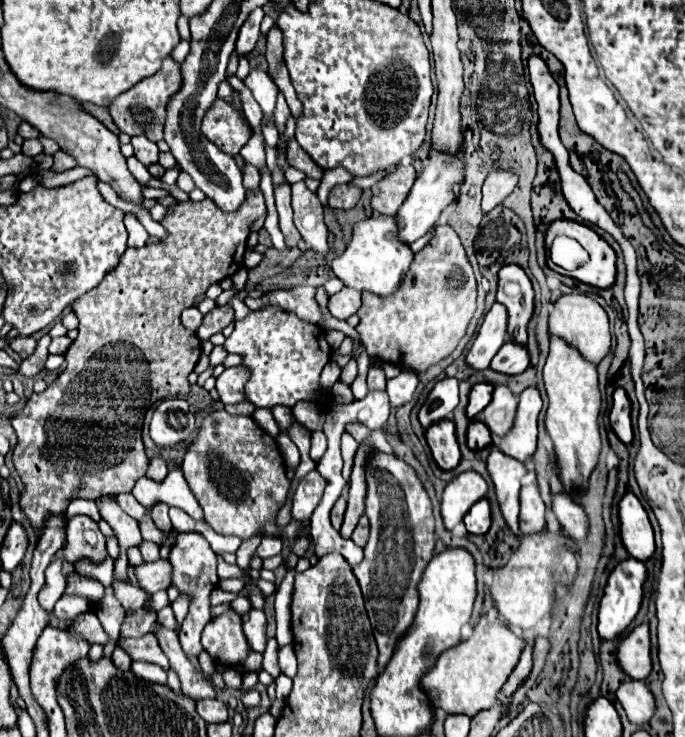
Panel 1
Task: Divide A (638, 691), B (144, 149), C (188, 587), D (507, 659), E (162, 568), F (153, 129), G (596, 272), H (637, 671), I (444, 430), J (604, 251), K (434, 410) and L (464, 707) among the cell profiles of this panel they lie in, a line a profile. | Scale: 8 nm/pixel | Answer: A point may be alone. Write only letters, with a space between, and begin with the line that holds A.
A
B
C
D L
E
F
G J
H
I
K

